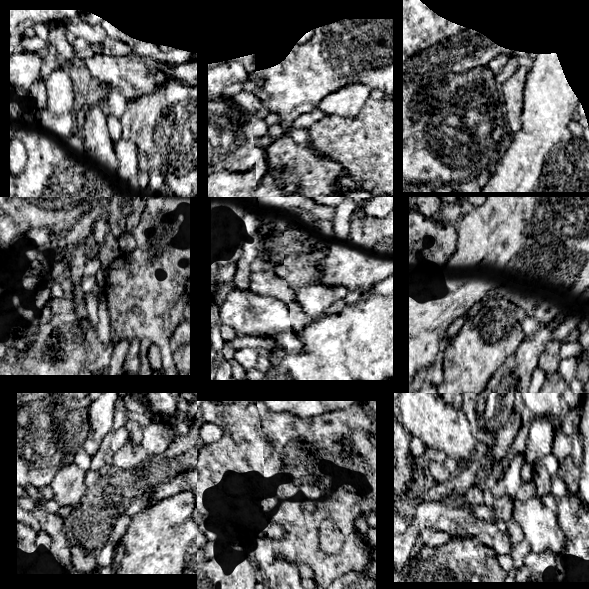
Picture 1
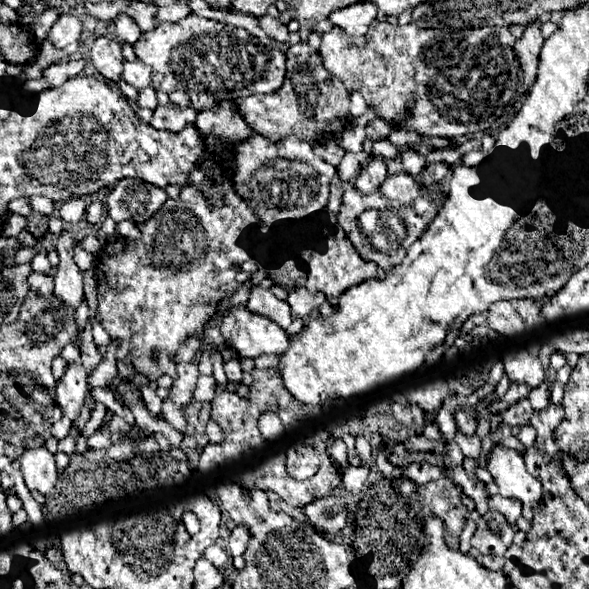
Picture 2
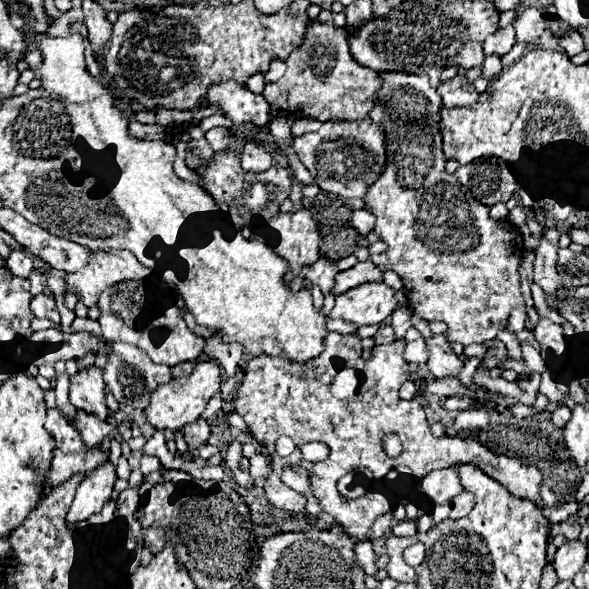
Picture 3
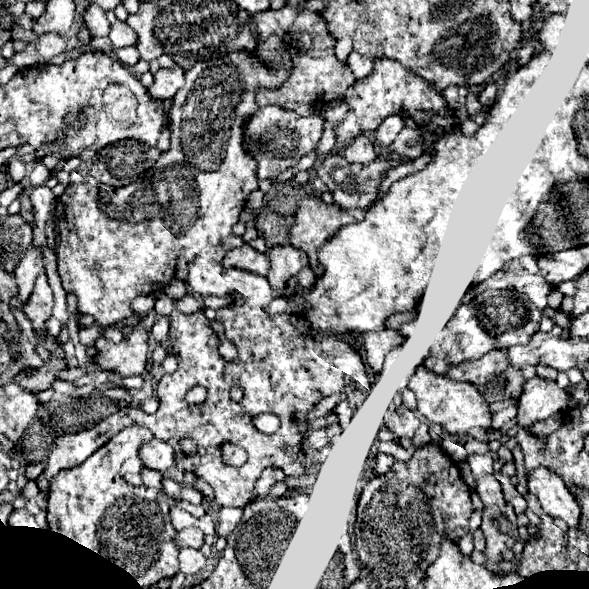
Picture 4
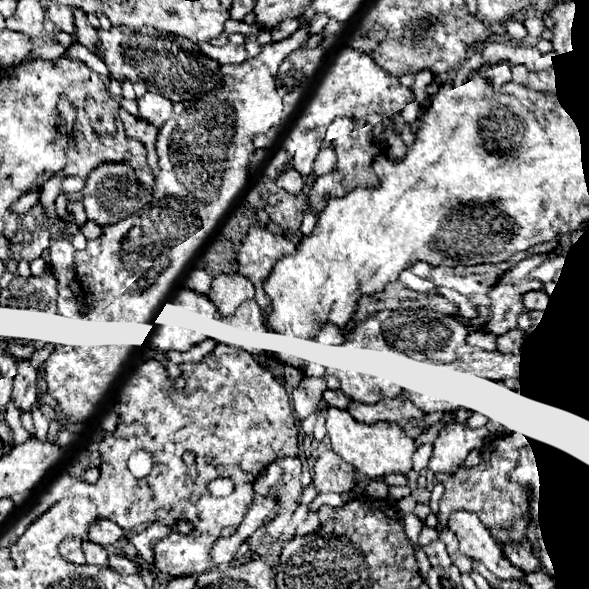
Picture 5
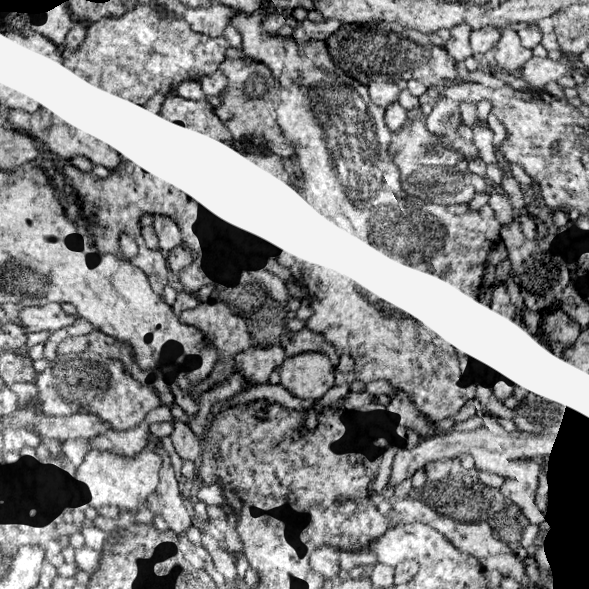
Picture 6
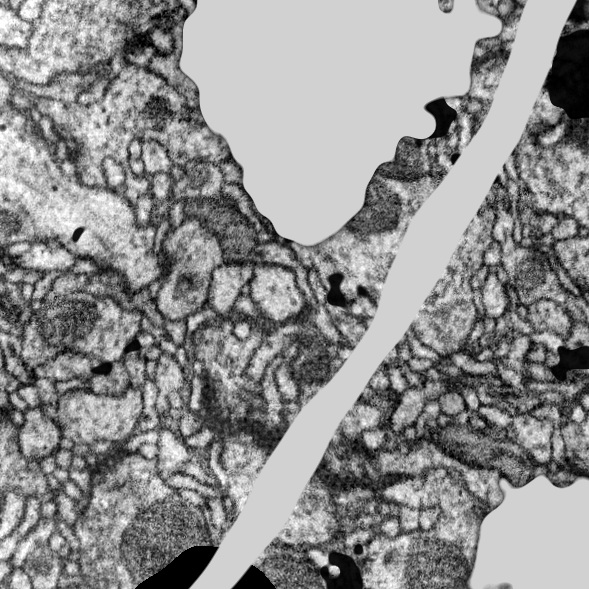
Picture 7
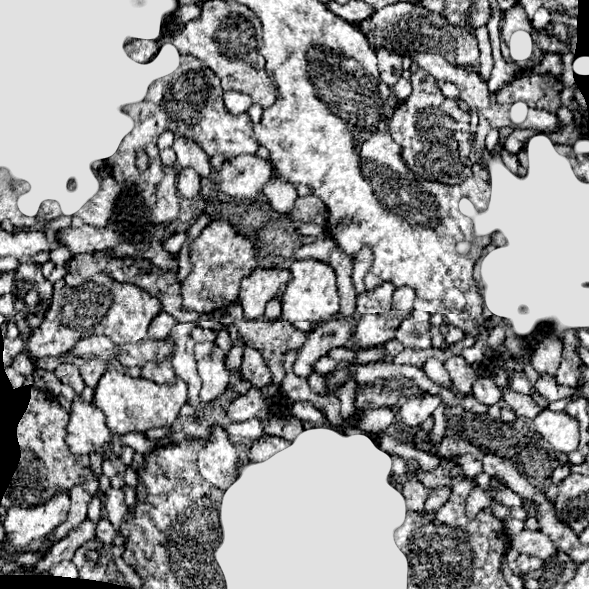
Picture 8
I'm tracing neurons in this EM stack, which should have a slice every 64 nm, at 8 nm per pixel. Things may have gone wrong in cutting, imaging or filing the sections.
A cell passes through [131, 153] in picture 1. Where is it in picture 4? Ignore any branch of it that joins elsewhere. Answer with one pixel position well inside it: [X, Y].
[120, 36]

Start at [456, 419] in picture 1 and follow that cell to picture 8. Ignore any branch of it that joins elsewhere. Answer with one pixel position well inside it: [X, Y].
[128, 406]

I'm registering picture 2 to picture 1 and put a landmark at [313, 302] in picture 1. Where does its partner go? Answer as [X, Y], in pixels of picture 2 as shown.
[298, 302]

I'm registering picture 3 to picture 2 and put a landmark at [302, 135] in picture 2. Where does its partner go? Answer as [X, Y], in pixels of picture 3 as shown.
[328, 111]

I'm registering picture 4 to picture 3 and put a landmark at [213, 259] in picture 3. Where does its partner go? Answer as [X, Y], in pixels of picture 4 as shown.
[390, 247]

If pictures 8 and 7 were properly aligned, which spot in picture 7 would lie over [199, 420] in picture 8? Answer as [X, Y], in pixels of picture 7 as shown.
[156, 433]

